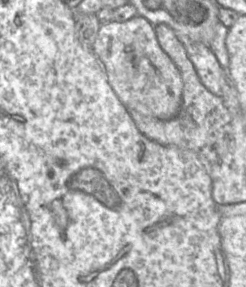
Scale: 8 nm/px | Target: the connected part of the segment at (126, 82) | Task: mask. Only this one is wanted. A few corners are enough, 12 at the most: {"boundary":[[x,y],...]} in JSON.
{"boundary":[[144,17],[101,24],[93,52],[129,111],[181,107],[181,73]]}

